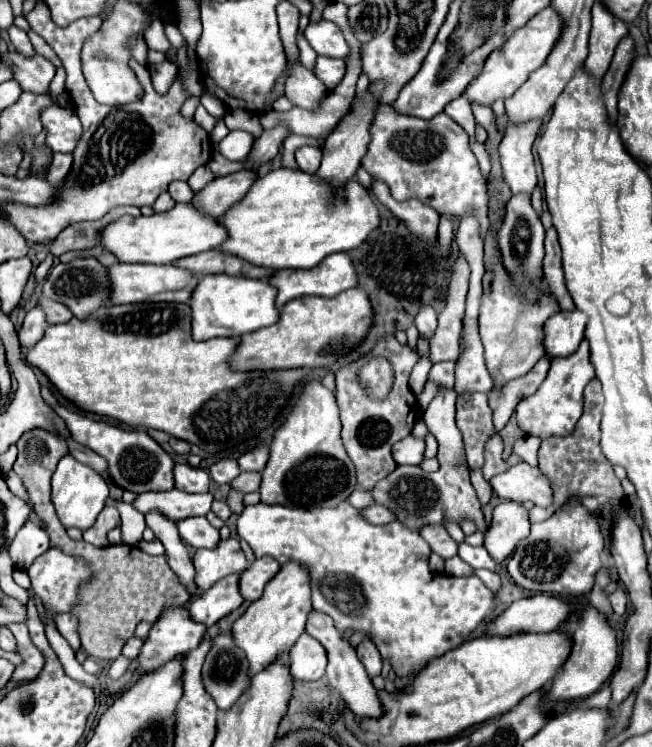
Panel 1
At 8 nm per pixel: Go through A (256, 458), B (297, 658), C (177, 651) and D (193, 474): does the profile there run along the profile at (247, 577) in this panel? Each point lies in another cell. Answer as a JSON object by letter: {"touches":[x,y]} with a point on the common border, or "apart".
{"A":"apart","B":"apart","C":"apart","D":"apart"}

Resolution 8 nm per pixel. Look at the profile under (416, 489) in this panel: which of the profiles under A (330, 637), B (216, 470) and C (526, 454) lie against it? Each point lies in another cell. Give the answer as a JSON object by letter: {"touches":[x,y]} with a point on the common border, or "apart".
{"A":"apart","B":"apart","C":"apart"}

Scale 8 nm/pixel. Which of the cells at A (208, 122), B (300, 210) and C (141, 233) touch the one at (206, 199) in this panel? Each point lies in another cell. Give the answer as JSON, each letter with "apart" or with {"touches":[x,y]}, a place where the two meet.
{"A":"apart","B":{"touches":[239,199]},"C":{"touches":[206,212]}}

